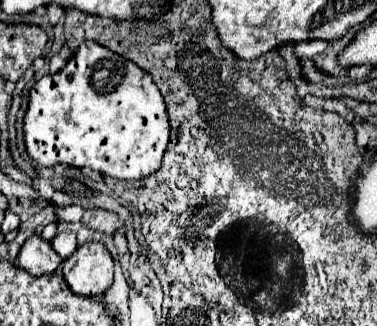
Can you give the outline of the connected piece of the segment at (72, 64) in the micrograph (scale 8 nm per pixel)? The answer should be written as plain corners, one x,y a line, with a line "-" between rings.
89,40
81,44
65,68
55,74
45,74
29,90
29,106
23,118
23,140
27,154
39,166
49,168
55,164
69,164
75,168
91,168
119,180
141,180
161,166
169,142
169,122
163,96
151,76
131,60

